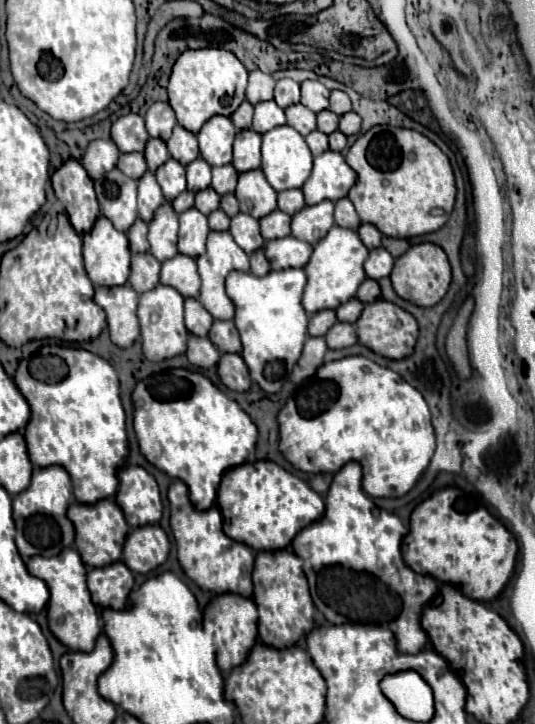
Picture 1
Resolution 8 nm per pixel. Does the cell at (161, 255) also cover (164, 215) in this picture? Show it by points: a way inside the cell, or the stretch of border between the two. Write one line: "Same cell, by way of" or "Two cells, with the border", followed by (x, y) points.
Same cell, by way of (155, 242)

